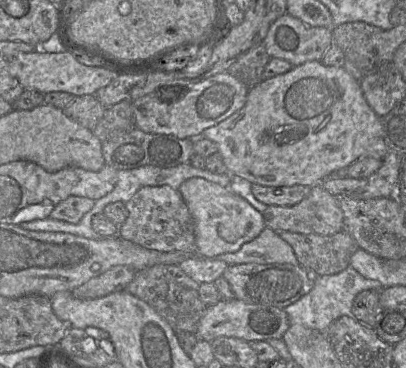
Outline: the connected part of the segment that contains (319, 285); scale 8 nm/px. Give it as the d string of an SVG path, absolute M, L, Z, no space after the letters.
M350 265L337 274L315 276L314 281L313 288L307 294L284 308L291 325L300 324L325 331L334 320L341 316L351 315L353 300L358 293L365 290L384 289L379 281L363 277Z

